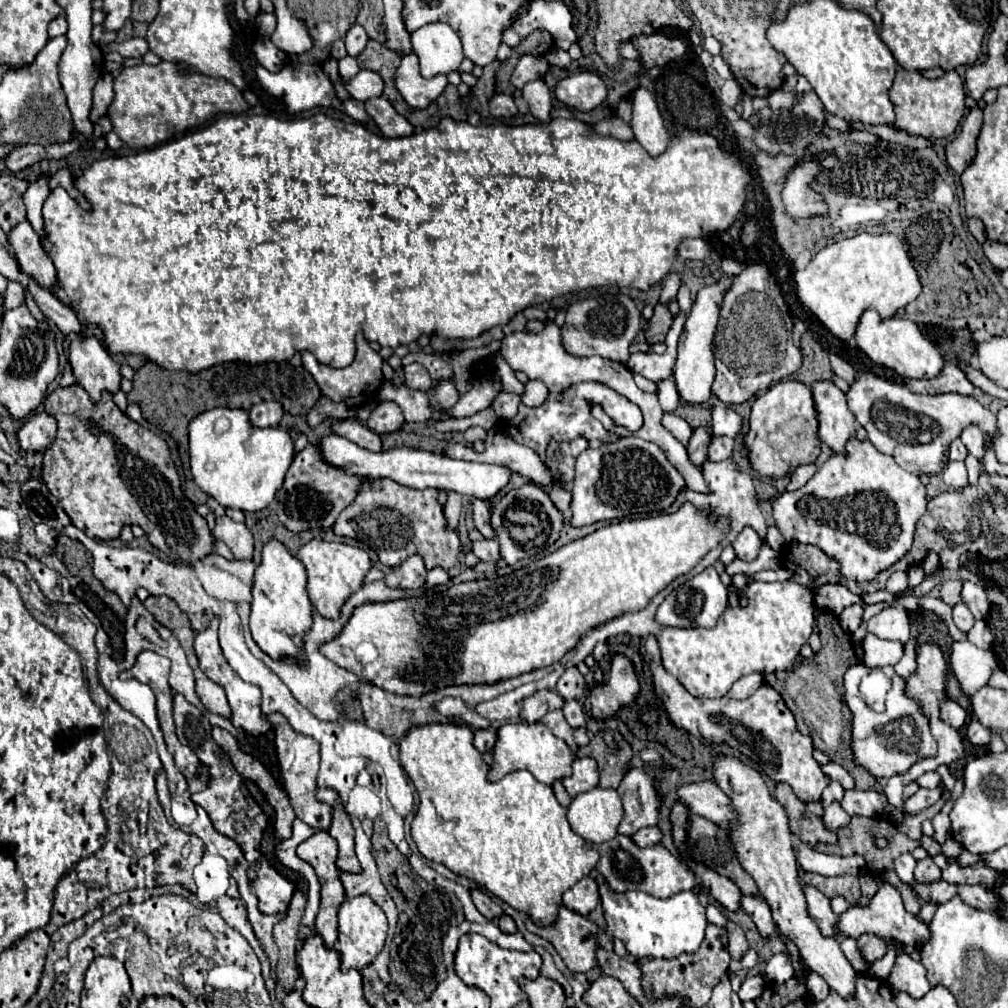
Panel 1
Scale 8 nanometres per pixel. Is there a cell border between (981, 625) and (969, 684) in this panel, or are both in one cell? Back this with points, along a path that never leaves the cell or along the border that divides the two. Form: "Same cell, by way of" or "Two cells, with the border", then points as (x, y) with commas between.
Two cells, with the border (967, 640), (974, 644), (974, 646), (977, 646), (978, 648), (983, 648), (984, 650), (993, 649)

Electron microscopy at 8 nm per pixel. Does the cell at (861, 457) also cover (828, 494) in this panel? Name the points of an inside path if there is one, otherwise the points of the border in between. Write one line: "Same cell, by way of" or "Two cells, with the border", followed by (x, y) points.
Same cell, by way of (846, 484)

